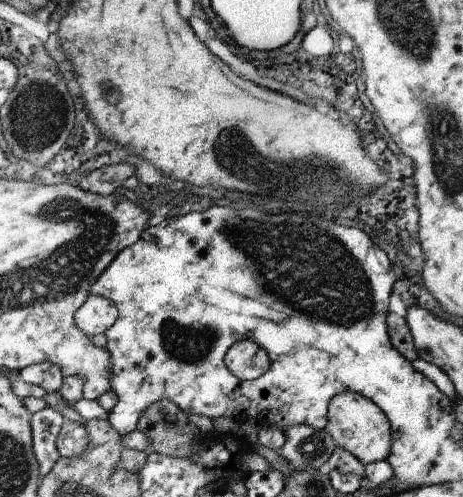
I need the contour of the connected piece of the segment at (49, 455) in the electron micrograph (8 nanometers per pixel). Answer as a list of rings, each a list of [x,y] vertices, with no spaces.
[[[45,406],[33,416],[33,436],[35,436],[35,458],[39,462],[39,478],[43,480],[61,458],[57,452],[57,434],[63,426],[61,414]]]

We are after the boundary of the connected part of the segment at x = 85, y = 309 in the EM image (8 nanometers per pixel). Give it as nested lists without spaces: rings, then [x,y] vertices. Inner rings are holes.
[[[91,296],[75,312],[75,326],[83,330],[89,338],[105,334],[119,320],[119,310],[113,300],[105,296]]]

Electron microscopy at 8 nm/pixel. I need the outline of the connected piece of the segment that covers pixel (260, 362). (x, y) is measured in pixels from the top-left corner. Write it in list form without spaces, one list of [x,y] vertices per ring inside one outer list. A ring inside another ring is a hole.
[[[241,340],[241,342],[235,342],[227,350],[225,366],[239,380],[249,382],[249,380],[257,380],[263,374],[267,374],[271,368],[271,360],[261,346],[257,346],[251,340]]]

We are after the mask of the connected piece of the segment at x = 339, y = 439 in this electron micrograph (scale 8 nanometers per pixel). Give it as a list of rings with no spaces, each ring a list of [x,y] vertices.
[[[343,392],[331,398],[327,406],[327,428],[325,432],[333,438],[335,446],[345,448],[365,466],[387,460],[391,452],[391,424],[381,408],[357,392]]]

